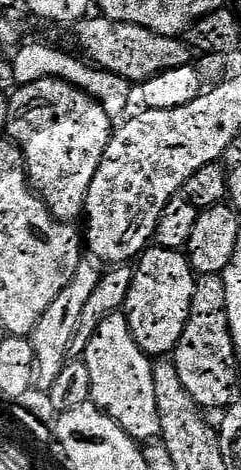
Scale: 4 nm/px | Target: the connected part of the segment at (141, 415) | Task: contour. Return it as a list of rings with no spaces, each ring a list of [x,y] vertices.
[[[122,312],[107,314],[99,322],[99,327],[91,334],[87,347],[81,353],[81,361],[87,366],[89,372],[89,384],[91,385],[90,401],[104,410],[121,429],[136,440],[151,438],[160,433],[159,429],[159,405],[157,404],[157,392],[155,391],[155,372],[152,359],[133,340],[131,329],[127,323],[127,315]]]

